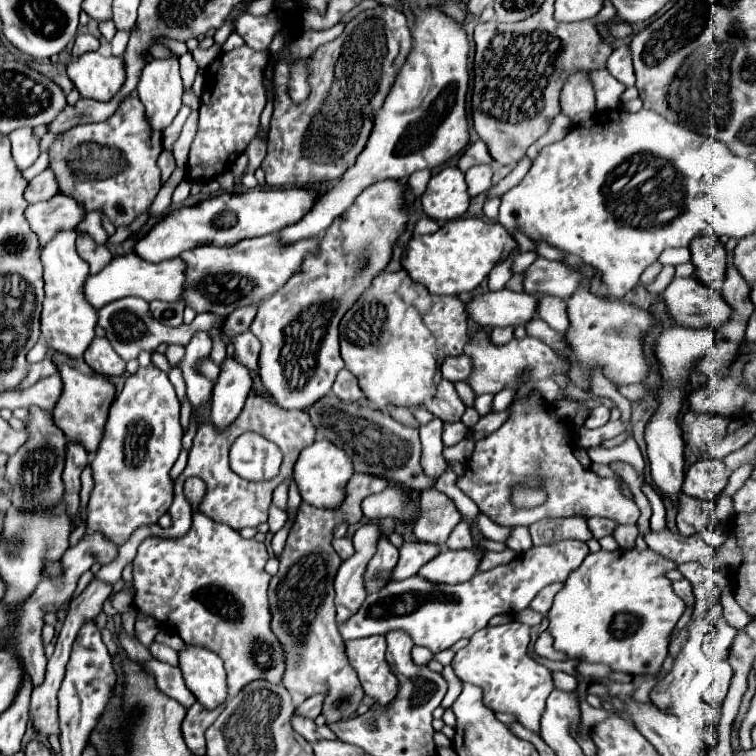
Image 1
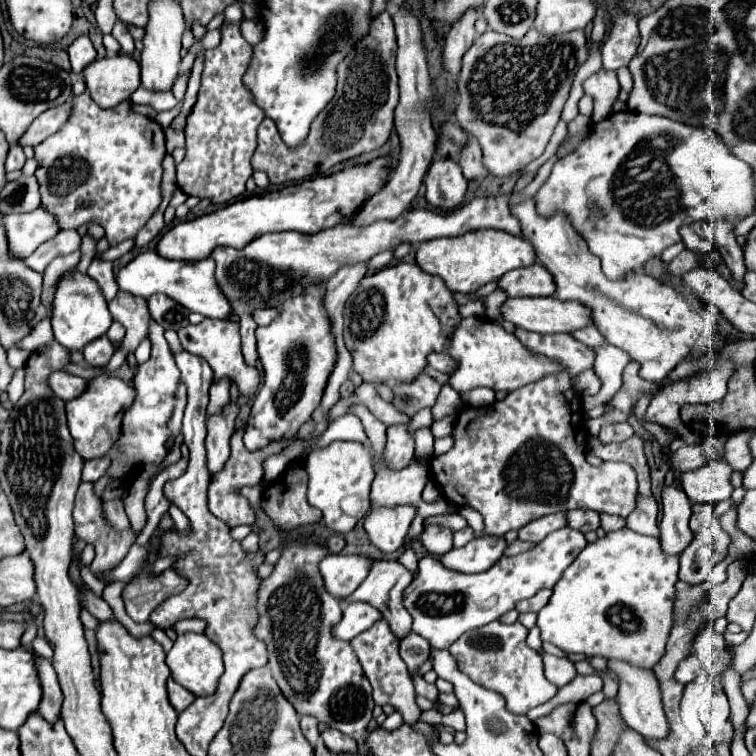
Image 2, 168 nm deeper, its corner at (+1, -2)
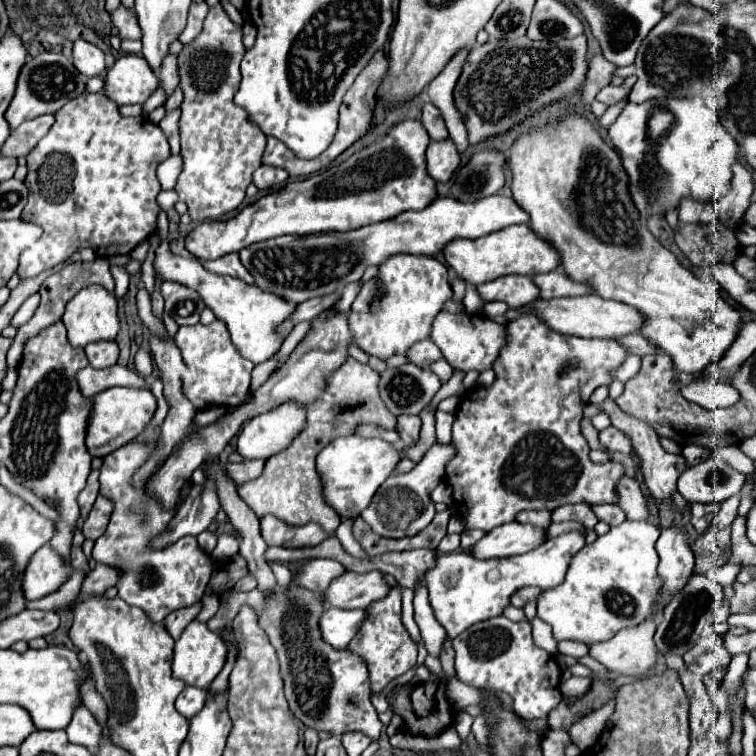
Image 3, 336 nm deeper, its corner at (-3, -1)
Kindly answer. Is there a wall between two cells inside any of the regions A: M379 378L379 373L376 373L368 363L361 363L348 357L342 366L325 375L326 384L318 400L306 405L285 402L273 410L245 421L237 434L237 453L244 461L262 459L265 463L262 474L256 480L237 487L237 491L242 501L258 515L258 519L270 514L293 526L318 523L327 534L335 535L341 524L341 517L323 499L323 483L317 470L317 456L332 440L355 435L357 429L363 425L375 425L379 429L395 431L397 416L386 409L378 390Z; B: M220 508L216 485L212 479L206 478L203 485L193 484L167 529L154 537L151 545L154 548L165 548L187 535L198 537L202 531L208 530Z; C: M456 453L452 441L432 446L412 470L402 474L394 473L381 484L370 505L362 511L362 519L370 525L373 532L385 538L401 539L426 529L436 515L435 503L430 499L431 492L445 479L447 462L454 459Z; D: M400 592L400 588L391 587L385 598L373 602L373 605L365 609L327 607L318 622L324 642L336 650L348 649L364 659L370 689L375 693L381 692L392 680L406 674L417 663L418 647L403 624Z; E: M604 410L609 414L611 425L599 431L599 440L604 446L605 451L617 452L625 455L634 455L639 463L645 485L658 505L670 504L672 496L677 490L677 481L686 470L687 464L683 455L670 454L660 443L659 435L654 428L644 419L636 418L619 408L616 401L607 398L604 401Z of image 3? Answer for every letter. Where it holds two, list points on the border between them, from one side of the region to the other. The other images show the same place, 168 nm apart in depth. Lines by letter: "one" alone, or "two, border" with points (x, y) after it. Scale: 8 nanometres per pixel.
A: two, border (304, 405), (305, 422), (303, 427), (285, 448), (274, 453), (265, 461)
B: one
C: one
D: two, border (365, 609), (359, 628), (346, 646), (347, 648)
E: two, border (611, 425), (619, 429), (629, 439), (632, 453)

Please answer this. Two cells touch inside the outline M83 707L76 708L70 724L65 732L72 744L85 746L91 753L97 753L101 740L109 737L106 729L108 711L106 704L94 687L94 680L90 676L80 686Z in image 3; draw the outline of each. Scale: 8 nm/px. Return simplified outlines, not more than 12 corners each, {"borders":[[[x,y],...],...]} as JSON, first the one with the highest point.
{"borders":[[[90,676],[80,686],[83,707],[90,710],[105,737],[108,711]],[[78,707],[65,732],[72,744],[97,753],[105,738],[90,710]]]}

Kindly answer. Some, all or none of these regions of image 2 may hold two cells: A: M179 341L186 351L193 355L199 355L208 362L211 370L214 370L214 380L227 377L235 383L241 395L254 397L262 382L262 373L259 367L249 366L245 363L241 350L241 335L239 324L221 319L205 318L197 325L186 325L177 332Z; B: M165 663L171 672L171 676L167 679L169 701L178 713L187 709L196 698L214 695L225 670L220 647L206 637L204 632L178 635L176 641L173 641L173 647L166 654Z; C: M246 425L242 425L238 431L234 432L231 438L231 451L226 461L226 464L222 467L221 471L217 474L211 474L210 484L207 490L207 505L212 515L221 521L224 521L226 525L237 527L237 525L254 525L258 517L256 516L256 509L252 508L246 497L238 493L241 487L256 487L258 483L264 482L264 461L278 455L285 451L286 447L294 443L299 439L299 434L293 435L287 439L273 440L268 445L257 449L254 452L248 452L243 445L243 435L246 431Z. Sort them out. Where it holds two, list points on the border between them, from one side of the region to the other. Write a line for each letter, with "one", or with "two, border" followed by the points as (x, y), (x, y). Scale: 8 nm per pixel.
A: one
B: two, border (170, 676), (183, 686), (196, 697)
C: one

